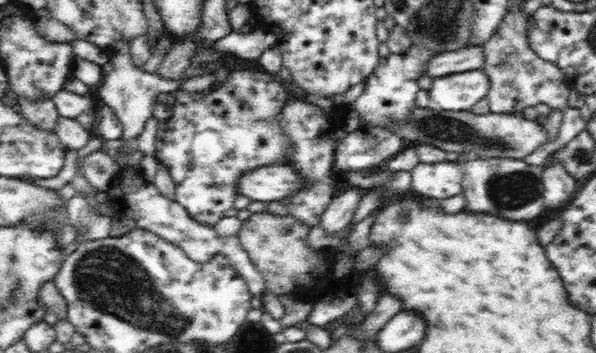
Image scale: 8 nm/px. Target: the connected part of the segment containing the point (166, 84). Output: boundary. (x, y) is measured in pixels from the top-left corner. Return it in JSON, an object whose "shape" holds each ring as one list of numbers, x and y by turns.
{"shape":[[119,39,113,43,113,52,111,52,103,73,103,82,101,82,99,94,105,105,114,109,114,113,122,125,121,139,123,141,132,140,141,134,145,128,145,122,152,116,156,98,161,92,172,95,186,81,185,77,167,79,167,77,161,77,159,73,147,73,141,67,135,66,133,59,131,59,130,42,127,39]]}

